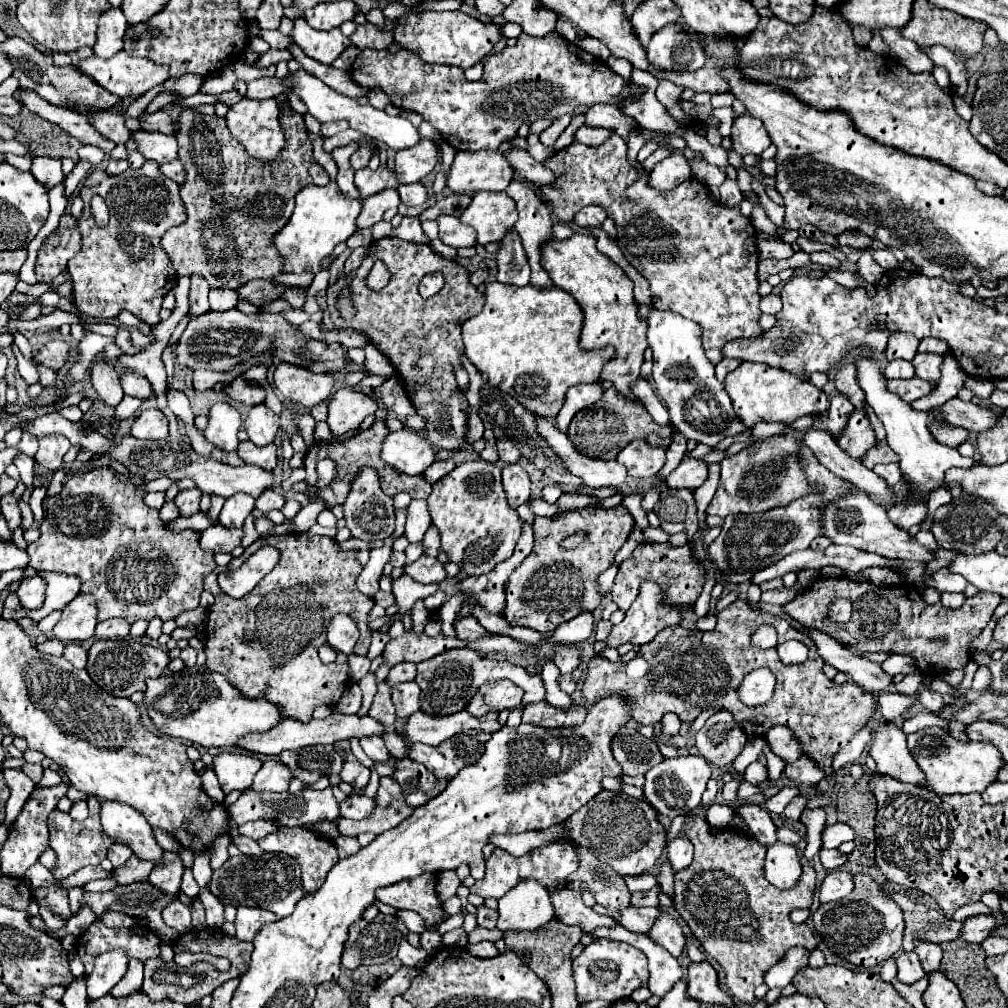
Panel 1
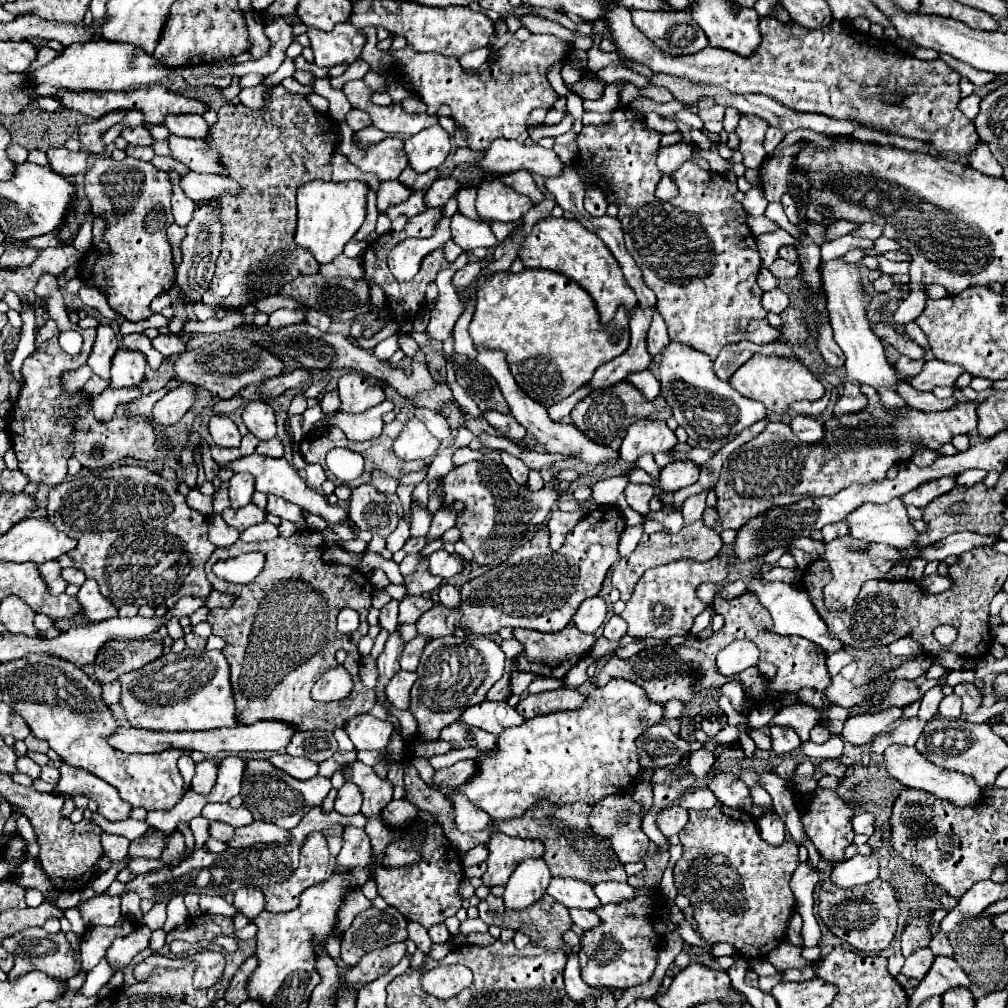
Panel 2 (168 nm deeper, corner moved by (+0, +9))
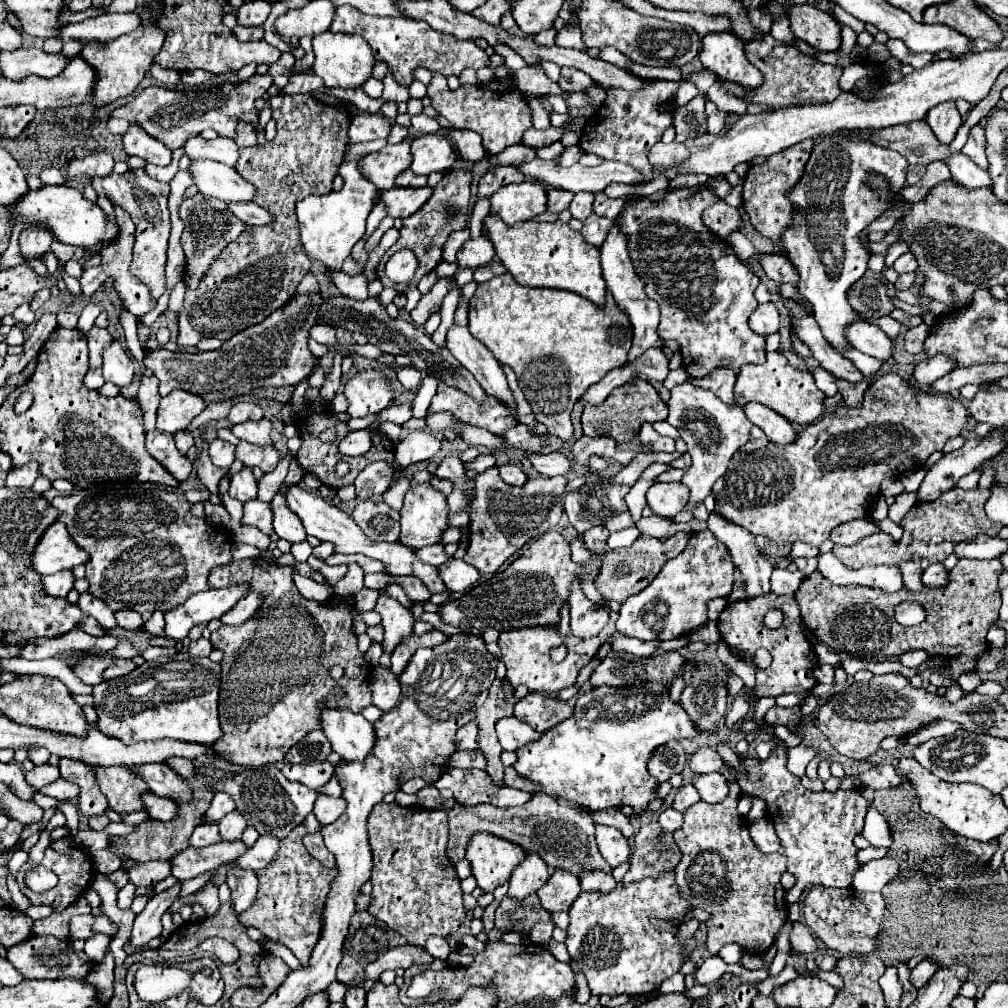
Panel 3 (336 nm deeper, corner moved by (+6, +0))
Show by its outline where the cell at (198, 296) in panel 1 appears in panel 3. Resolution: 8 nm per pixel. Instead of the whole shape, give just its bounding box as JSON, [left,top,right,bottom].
[180,193,244,289]

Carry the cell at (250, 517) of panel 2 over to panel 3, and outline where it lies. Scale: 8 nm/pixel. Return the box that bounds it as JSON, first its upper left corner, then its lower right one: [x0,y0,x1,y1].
[242,499,272,535]

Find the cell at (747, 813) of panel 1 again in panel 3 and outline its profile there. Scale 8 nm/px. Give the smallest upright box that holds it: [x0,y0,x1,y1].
[694,773,728,803]

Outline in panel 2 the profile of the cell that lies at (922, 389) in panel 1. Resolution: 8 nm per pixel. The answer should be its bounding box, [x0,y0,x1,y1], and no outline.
[912,360,964,390]

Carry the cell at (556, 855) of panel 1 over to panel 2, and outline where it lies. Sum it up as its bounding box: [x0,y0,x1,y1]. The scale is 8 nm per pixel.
[482,834,544,886]

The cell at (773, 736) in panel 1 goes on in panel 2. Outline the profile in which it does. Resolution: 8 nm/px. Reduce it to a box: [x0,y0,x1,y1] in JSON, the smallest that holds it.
[770,704,820,742]

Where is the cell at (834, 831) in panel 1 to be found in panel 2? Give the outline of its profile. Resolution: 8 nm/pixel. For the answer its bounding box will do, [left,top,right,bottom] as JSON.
[852,812,874,836]

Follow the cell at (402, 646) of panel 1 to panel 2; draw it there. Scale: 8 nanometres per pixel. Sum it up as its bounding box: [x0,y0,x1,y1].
[416,506,624,638]

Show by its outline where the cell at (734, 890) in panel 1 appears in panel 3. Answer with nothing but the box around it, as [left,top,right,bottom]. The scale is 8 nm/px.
[674,779,788,955]

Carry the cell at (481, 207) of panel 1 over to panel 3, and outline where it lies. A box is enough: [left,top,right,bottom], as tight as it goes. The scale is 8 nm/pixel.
[490,181,546,225]

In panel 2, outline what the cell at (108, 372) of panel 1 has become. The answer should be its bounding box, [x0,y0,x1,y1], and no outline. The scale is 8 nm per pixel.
[88,324,120,378]

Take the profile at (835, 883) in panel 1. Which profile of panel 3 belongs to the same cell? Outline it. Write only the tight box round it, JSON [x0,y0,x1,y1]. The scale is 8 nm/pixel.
[852,857,898,893]

